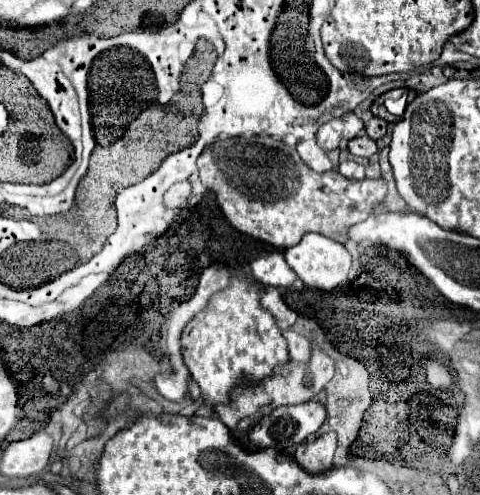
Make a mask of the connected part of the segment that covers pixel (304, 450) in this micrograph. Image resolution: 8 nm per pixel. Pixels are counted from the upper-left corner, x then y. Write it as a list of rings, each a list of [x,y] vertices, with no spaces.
[[[328,432],[320,438],[300,444],[294,452],[294,460],[304,472],[318,476],[332,468],[334,450],[336,450],[336,434]]]

